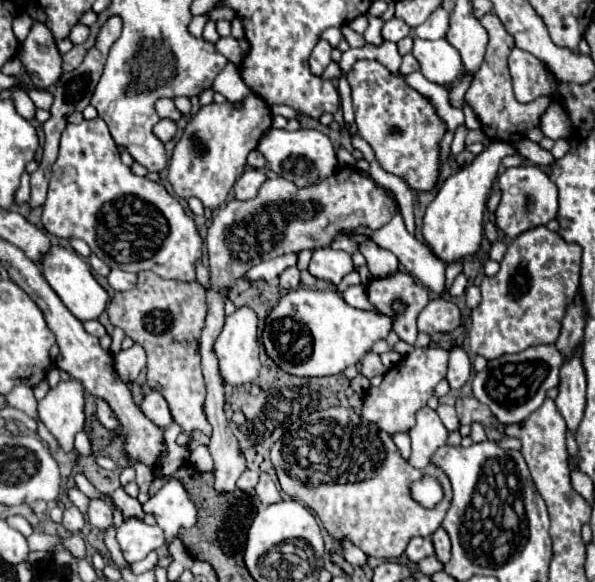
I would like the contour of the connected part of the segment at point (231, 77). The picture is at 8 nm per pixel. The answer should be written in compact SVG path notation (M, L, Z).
M228 62L228 64L224 66L224 70L216 76L212 88L214 88L216 92L224 94L224 96L226 96L228 100L232 100L232 102L238 102L238 100L242 100L244 96L250 94L250 88L242 82L240 70L238 70L232 62Z

